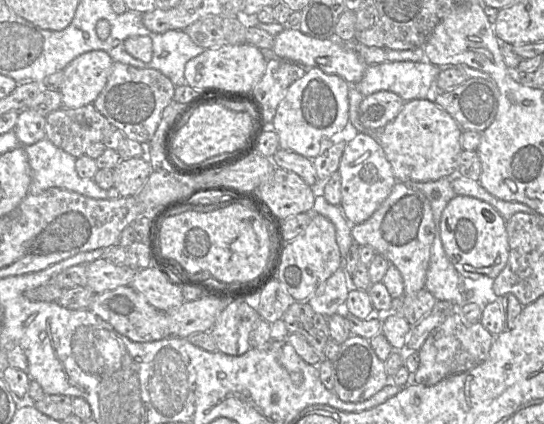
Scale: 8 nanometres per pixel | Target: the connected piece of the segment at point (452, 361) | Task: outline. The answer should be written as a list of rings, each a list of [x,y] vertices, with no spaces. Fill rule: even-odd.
[[[456,309],[429,334],[420,348],[420,363],[418,370],[412,375],[412,382],[435,385],[450,376],[474,368],[487,358],[494,338],[480,321],[466,323]]]

